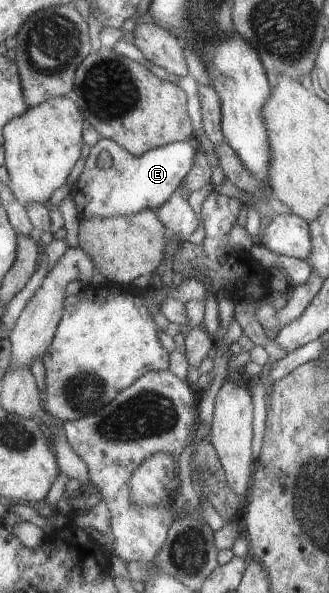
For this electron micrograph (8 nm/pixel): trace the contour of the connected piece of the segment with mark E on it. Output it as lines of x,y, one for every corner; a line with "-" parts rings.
98,138
90,147
84,163
84,167
76,182
70,188
70,196
75,204
77,220
89,220
89,218
111,218
111,216
131,216
141,212
144,208
158,208
177,190
189,168
193,166
195,156
193,141
175,141
162,147
147,150
141,156
133,156
125,148
115,144
113,140

